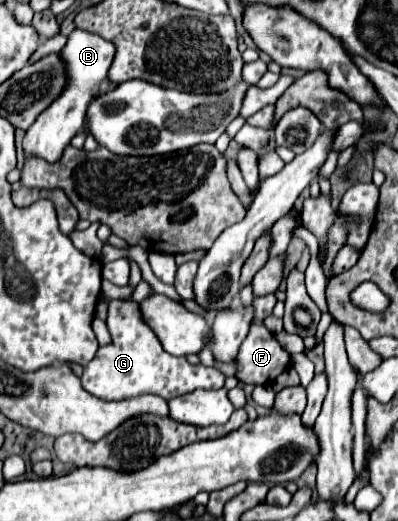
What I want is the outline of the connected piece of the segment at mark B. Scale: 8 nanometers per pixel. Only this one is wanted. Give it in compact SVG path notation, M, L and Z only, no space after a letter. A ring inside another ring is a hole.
M74 30L68 36L68 44L60 52L62 60L66 64L66 70L68 70L68 84L66 84L64 92L52 102L52 106L48 110L44 110L38 116L38 120L26 130L24 142L22 142L26 160L40 158L40 160L52 164L52 162L58 162L62 158L64 148L82 130L88 102L92 102L92 96L100 88L100 84L106 80L108 68L114 60L114 54L116 54L114 50L116 48L110 40L104 40L102 36L86 32L86 30Z

